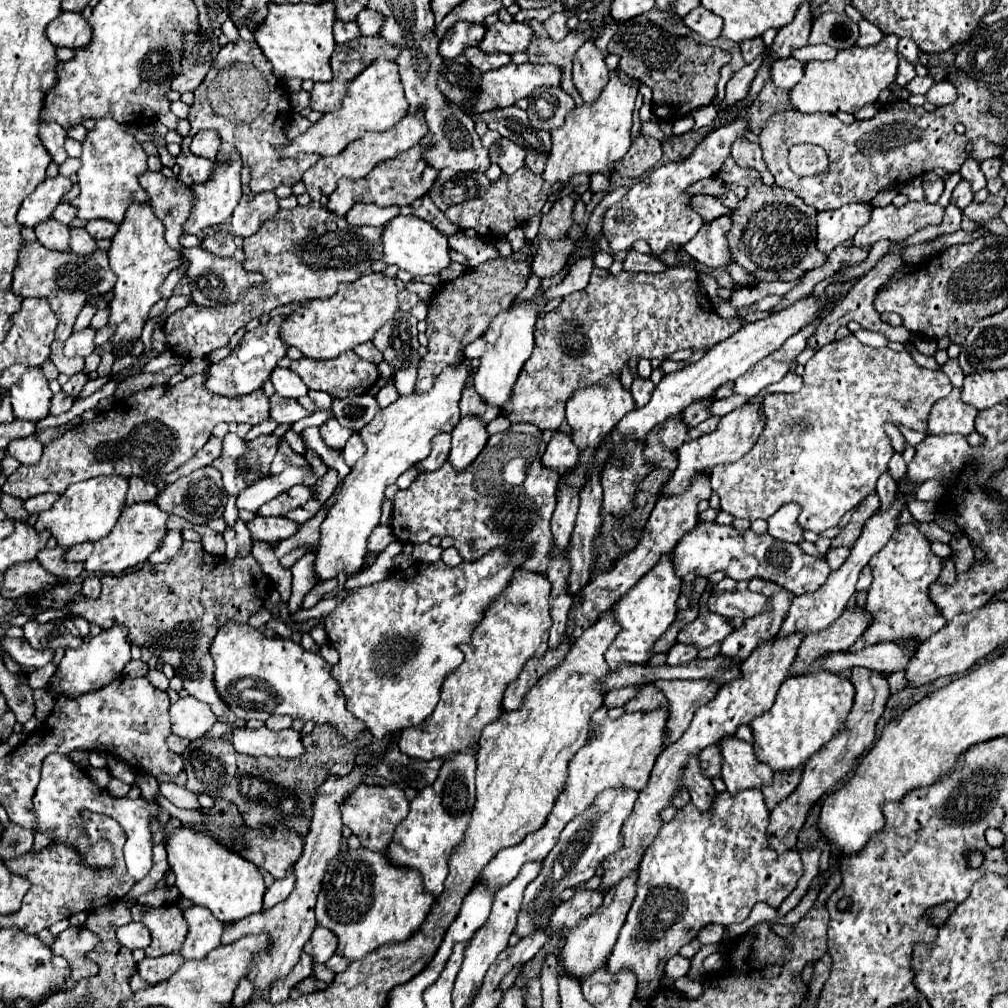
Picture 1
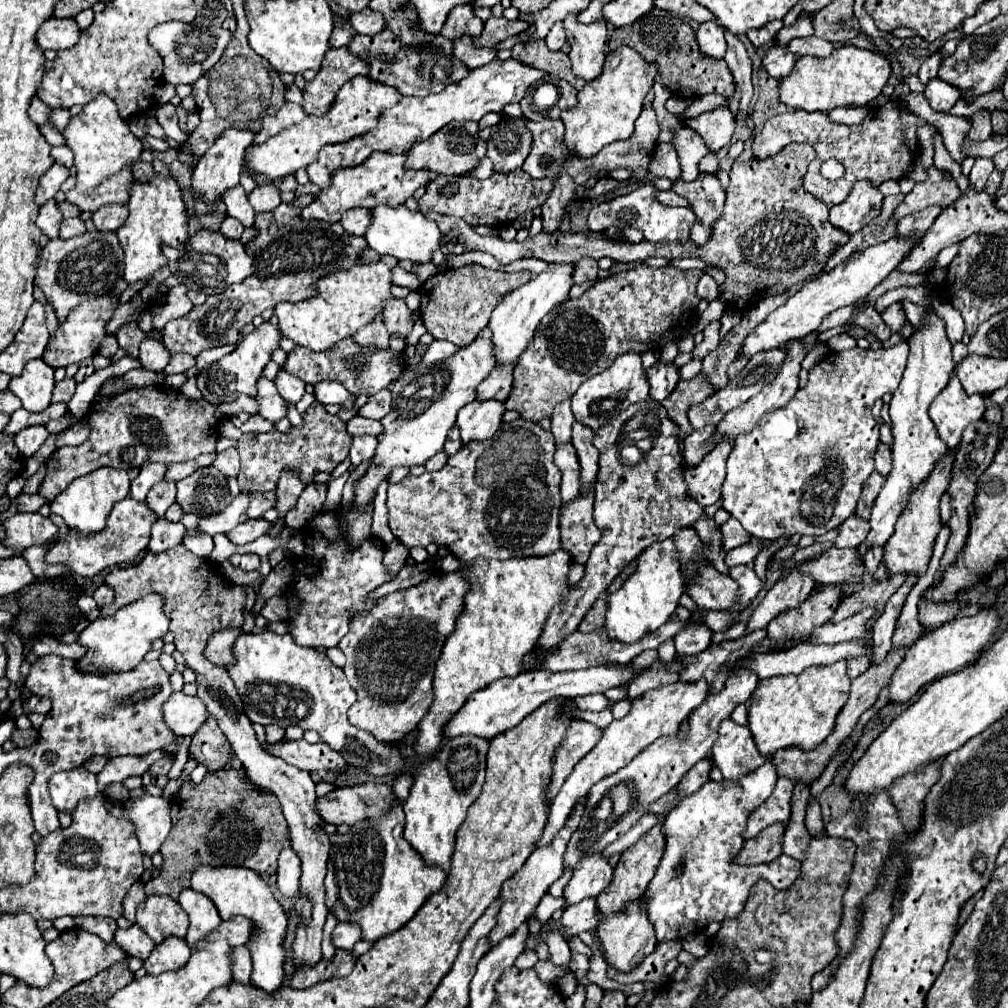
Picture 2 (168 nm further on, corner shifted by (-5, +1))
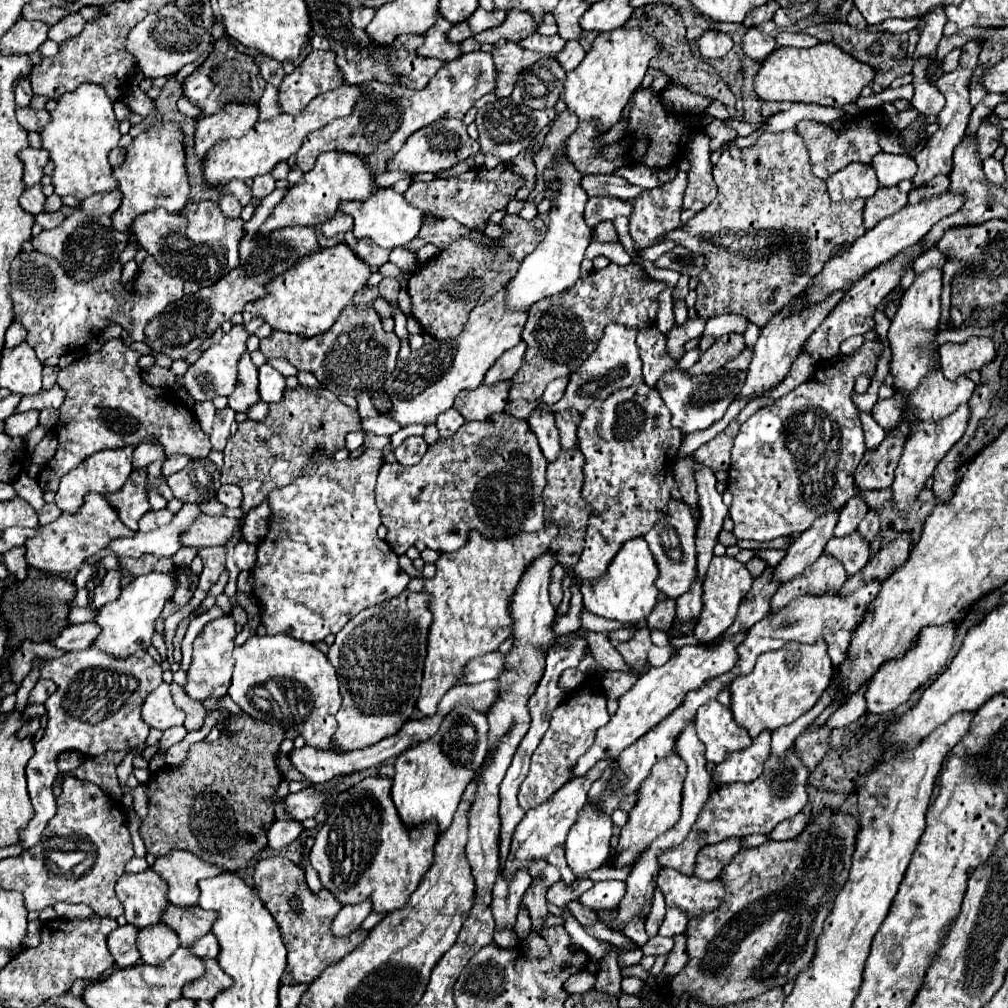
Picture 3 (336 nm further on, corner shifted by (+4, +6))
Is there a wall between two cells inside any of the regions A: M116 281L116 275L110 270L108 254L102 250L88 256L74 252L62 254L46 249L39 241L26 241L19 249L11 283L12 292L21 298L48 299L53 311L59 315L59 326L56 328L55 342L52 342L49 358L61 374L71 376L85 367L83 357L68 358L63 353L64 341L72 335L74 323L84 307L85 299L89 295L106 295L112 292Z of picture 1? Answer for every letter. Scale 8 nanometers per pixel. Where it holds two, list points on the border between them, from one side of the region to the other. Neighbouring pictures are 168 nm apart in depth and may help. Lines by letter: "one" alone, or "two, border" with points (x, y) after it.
A: one

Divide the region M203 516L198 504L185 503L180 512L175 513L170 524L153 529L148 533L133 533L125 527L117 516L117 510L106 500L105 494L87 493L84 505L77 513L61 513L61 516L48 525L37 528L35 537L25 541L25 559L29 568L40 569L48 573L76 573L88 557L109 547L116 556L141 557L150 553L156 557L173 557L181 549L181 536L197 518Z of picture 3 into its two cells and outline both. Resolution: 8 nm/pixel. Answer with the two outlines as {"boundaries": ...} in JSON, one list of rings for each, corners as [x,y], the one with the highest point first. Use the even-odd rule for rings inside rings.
{"boundaries":[[[[87,493],[84,505],[77,513],[61,513],[61,516],[48,525],[37,528],[35,537],[25,541],[25,559],[29,568],[40,569],[48,573],[76,573],[88,557],[109,547],[109,542],[125,536],[133,536],[117,516],[117,510],[106,500],[105,494]]],[[[185,503],[180,509],[180,512],[175,513],[170,524],[165,525],[165,527],[159,527],[158,529],[153,529],[148,533],[142,533],[137,531],[133,536],[125,536],[117,538],[115,541],[109,542],[109,549],[116,556],[126,556],[126,557],[141,557],[143,554],[150,553],[152,556],[156,557],[173,557],[177,551],[181,549],[181,536],[185,533],[185,530],[191,526],[197,518],[197,516],[203,516],[203,513],[198,504]]]]}

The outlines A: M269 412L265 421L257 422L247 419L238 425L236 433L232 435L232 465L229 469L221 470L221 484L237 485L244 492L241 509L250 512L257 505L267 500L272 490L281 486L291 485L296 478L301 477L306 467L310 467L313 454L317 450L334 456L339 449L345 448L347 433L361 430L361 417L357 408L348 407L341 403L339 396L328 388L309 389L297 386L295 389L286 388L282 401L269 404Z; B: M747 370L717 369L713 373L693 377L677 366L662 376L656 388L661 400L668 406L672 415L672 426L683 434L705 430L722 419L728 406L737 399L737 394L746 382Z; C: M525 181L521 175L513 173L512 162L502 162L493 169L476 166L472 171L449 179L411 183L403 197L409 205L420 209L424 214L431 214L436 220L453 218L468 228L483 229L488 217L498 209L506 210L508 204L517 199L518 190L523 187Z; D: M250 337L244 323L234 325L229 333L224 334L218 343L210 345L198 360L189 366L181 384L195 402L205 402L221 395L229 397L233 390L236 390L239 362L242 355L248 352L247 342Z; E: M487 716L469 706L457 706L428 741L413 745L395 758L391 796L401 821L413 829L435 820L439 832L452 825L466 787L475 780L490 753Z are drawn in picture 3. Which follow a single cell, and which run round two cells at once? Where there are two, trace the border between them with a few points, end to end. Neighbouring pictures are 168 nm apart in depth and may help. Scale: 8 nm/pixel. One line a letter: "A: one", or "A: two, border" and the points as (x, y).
A: one
B: one
C: one
D: one
E: one

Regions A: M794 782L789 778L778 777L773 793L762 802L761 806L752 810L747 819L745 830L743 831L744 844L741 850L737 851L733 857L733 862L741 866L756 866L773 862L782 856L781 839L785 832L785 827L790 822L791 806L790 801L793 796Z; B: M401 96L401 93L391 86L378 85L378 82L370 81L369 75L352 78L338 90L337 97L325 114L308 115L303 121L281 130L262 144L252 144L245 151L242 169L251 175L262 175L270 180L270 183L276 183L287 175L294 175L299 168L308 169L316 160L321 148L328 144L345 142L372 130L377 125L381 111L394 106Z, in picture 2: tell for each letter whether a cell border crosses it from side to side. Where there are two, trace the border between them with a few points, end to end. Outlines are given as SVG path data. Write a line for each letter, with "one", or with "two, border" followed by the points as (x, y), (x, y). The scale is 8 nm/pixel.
A: two, border (785, 825), (777, 822), (769, 824), (754, 836), (744, 840)
B: one

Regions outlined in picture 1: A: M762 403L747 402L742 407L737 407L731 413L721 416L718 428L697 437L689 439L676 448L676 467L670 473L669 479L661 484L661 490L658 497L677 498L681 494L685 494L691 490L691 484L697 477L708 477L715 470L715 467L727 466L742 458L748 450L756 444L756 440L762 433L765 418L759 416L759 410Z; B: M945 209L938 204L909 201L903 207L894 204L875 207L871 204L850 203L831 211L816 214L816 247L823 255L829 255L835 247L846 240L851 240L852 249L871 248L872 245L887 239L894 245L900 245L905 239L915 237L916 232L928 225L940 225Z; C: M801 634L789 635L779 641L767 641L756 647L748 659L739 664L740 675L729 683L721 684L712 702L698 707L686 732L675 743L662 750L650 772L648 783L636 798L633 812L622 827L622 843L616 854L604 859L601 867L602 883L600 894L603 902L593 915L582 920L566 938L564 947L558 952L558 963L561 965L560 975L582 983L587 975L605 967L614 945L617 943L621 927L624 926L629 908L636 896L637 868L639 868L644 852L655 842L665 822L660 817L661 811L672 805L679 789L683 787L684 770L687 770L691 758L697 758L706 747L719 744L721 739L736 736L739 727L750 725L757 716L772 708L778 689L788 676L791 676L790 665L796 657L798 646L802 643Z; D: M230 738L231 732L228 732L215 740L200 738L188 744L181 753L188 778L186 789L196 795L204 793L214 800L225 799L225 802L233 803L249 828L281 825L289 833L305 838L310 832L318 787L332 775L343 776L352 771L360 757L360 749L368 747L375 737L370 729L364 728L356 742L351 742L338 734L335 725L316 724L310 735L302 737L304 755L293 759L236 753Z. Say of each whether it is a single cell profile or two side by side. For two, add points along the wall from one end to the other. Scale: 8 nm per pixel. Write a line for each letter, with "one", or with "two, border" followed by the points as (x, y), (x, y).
A: one
B: two, border (872, 207), (868, 220), (853, 234), (851, 239)
C: two, border (635, 873), (631, 873), (603, 894)
D: one

